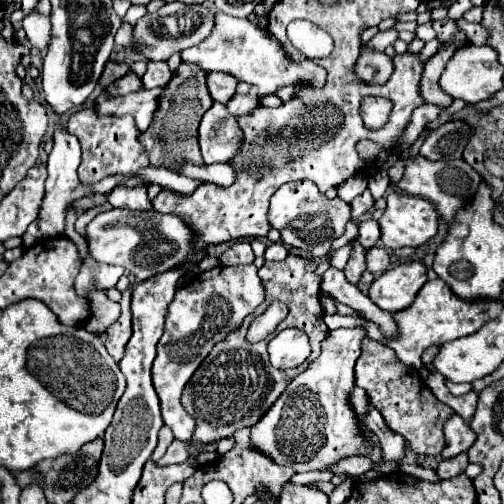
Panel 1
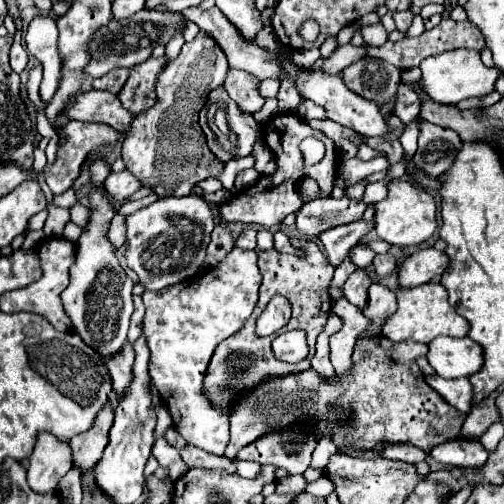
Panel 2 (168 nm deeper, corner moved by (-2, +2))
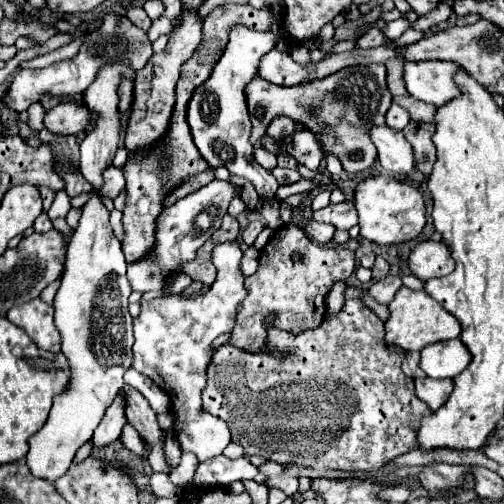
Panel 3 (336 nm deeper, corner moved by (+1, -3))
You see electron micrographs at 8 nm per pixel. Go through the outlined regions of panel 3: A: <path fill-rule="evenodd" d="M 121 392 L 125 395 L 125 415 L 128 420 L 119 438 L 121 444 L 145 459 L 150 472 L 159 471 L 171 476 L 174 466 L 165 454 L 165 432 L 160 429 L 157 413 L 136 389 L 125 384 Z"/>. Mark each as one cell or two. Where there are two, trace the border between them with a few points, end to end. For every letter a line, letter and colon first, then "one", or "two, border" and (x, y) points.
A: two, border (128, 423), (133, 426), (145, 446), (145, 458)

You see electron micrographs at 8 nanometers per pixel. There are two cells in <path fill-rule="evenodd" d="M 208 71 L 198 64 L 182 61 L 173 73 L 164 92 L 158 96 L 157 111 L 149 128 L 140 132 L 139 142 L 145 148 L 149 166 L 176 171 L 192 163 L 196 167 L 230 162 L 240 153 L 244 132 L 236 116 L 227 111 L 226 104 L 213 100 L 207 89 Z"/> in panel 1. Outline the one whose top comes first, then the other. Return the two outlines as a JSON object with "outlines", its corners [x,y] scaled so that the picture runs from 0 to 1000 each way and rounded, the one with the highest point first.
{"outlines":[[[[361,121],[343,145],[325,183],[313,190],[312,220],[296,254],[278,262],[276,282],[288,294],[296,329],[302,333],[333,333],[349,339],[357,331],[381,323],[389,331],[405,331],[393,256],[403,226],[423,208],[423,194],[411,177],[409,151],[413,141],[393,127]]],[[[429,200],[403,226],[393,266],[407,327],[456,321],[484,284],[484,262],[468,230],[450,220],[448,206]]]]}

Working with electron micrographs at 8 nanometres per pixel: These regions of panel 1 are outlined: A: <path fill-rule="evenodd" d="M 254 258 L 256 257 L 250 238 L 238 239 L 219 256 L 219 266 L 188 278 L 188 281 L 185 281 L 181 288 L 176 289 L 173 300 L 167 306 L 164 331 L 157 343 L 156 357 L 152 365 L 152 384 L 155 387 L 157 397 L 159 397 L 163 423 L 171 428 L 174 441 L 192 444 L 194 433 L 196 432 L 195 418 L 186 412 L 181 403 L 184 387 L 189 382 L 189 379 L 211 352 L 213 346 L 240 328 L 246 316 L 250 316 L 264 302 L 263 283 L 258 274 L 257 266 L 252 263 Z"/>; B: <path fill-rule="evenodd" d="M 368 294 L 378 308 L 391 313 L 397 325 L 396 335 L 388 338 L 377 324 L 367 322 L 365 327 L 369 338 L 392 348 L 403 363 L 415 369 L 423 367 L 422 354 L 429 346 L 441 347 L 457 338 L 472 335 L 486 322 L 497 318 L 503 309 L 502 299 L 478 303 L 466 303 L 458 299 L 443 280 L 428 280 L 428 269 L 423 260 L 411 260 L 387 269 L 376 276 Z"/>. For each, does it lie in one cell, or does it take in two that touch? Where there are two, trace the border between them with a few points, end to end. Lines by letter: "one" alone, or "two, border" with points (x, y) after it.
A: two, border (219, 263), (224, 265), (252, 263)
B: two, border (428, 281), (418, 290), (406, 307), (391, 314)

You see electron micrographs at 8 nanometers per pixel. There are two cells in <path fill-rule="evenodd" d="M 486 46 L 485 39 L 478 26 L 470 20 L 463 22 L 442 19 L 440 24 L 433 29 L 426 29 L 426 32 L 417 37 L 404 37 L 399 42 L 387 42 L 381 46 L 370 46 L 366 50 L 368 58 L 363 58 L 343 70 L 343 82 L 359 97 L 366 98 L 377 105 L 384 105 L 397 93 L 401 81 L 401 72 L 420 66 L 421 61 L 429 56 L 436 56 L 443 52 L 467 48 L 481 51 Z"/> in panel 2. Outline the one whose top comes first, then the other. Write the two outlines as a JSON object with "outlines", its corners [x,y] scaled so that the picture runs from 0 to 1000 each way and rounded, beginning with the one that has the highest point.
{"outlines":[[[[895,36],[877,38],[873,48],[859,58],[845,58],[845,63],[827,73],[802,73],[792,83],[768,83],[756,91],[734,91],[726,99],[730,113],[742,117],[760,117],[760,121],[784,131],[792,141],[800,143],[833,131],[835,121],[851,111],[865,111],[879,103],[927,95],[954,101],[964,91],[962,77],[948,52],[942,52],[933,40],[919,44],[897,40]]],[[[720,115],[679,145],[681,163],[712,192],[762,208],[788,185],[796,141],[760,117]]]]}

